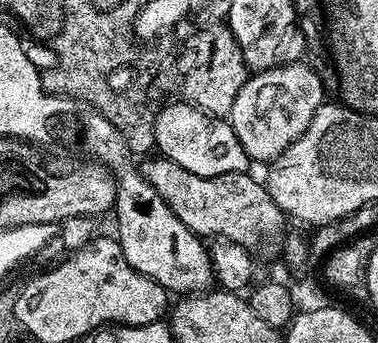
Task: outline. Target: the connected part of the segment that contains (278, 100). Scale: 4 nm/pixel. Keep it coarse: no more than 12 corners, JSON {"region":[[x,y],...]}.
{"region":[[294,60],[254,73],[227,119],[254,163],[276,162],[327,88]]}

